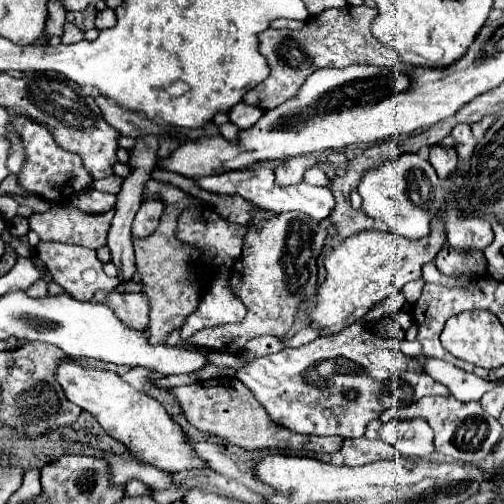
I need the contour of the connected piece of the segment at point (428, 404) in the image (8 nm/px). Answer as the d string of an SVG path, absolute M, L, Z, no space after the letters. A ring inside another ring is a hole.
M431 395L431 397L423 397L407 407L401 409L388 409L383 412L378 419L386 423L393 417L423 417L431 423L431 429L435 431L435 449L455 461L463 461L463 463L479 463L487 457L487 453L491 451L491 447L497 443L497 439L501 437L503 429L499 421L493 421L491 415L487 415L479 403L463 403L457 401L453 395Z

